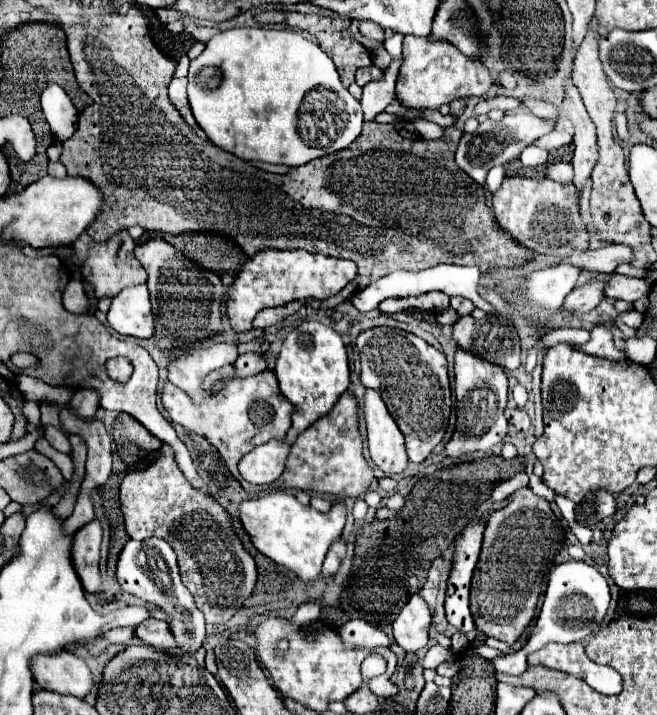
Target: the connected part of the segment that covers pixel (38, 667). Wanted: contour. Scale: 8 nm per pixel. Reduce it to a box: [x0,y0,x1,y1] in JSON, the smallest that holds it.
[31,650,95,698]

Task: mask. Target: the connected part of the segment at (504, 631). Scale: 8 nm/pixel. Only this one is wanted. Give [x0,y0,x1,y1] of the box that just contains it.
[471,488,563,644]

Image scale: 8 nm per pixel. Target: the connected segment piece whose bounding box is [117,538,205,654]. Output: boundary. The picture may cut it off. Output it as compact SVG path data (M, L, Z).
M147 538L143 542L129 540L123 546L121 554L119 554L117 582L121 584L121 588L125 592L129 592L133 596L139 596L141 600L151 602L157 608L167 612L167 616L171 618L169 628L171 628L181 652L191 652L193 654L193 652L197 652L203 646L203 640L205 640L205 618L197 610L197 606L193 602L193 596L183 586L183 582L179 578L175 552L165 540L161 540L161 538Z

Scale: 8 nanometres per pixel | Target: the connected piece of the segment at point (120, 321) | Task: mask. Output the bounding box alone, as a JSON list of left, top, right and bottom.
[107,284,155,338]

